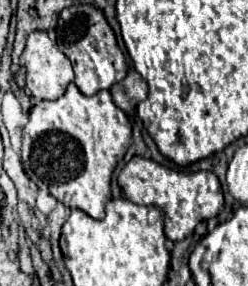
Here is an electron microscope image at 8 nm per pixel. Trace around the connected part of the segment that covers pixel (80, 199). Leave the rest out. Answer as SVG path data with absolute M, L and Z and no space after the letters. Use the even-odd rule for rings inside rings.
M69 83L63 97L39 101L29 109L29 121L21 137L23 169L39 189L49 191L69 209L81 209L93 219L105 217L113 169L125 157L131 141L131 123L111 101L109 91L85 97L75 83Z

